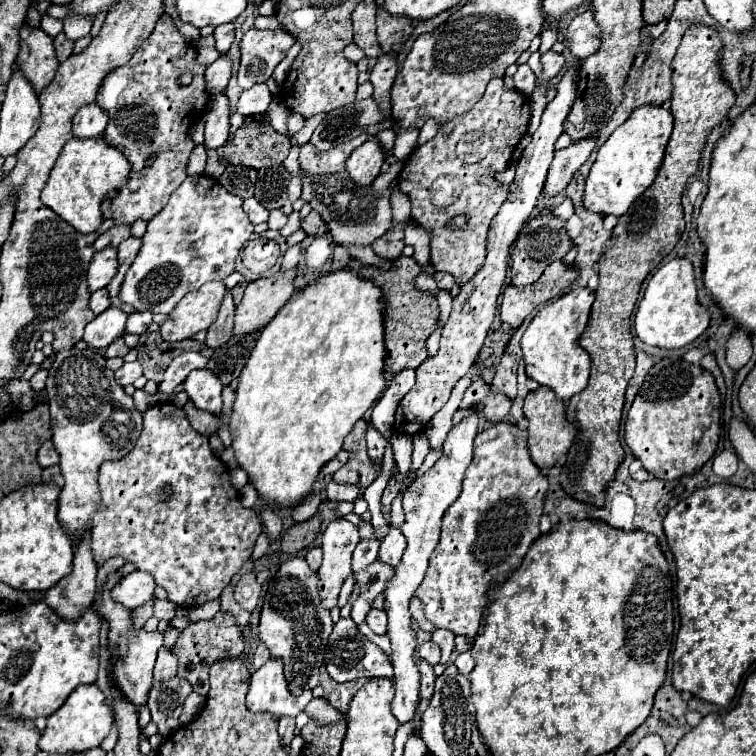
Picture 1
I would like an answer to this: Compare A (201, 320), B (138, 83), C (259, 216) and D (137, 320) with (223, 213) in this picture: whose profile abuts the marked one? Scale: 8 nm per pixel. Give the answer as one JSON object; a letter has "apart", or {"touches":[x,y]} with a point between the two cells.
{"A":{"touches":[193,291]},"B":{"touches":[168,200]},"C":{"touches":[247,214]},"D":{"touches":[144,310]}}

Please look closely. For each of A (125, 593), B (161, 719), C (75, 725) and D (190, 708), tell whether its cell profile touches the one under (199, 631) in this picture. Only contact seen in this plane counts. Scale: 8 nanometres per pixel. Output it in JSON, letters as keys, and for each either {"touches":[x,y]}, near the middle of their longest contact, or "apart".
{"A":"apart","B":{"touches":[187,680]},"C":"apart","D":{"touches":[199,693]}}

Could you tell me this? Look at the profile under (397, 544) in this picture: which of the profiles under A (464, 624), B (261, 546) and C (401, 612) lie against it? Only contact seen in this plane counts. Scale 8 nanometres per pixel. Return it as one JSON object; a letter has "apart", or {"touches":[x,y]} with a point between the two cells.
{"A":"apart","B":"apart","C":{"touches":[404,547]}}

